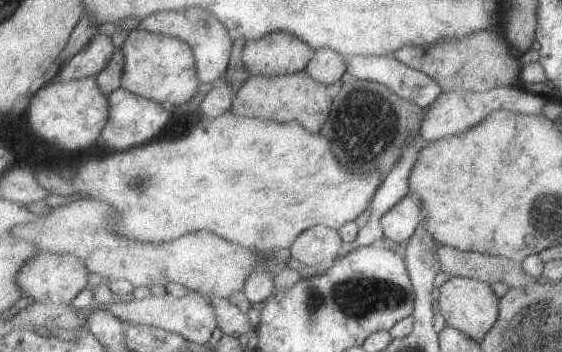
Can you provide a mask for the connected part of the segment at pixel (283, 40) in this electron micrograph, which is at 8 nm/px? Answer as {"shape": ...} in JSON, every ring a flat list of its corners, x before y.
{"shape":[[275,31,248,41,244,59,254,75,292,75,305,71,316,56,316,48,297,33]]}

